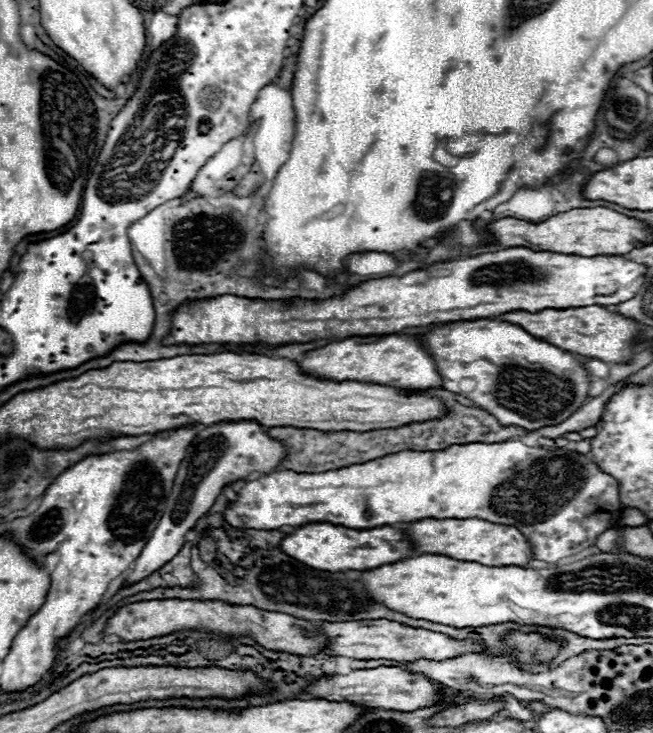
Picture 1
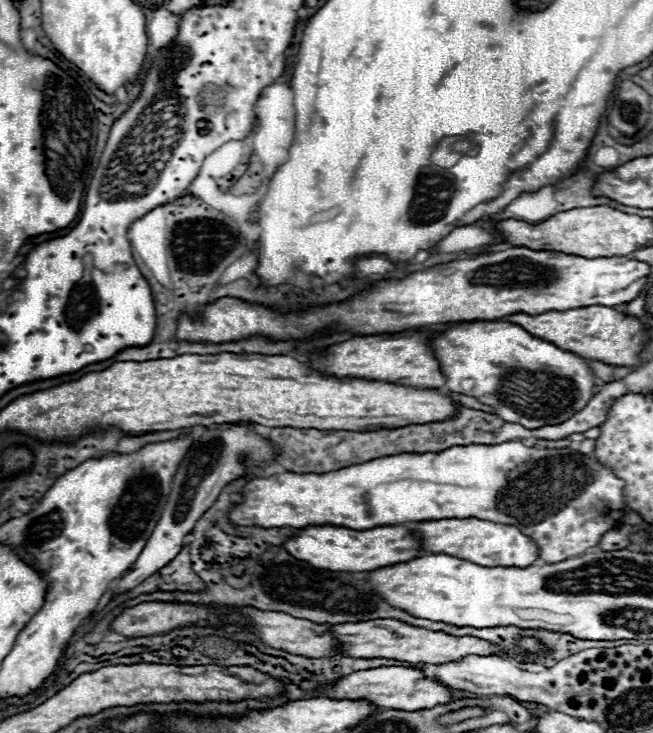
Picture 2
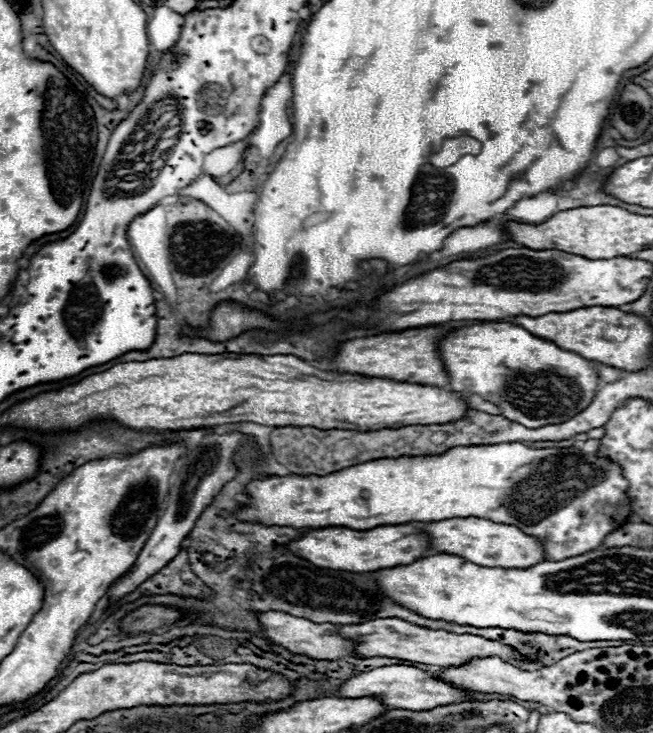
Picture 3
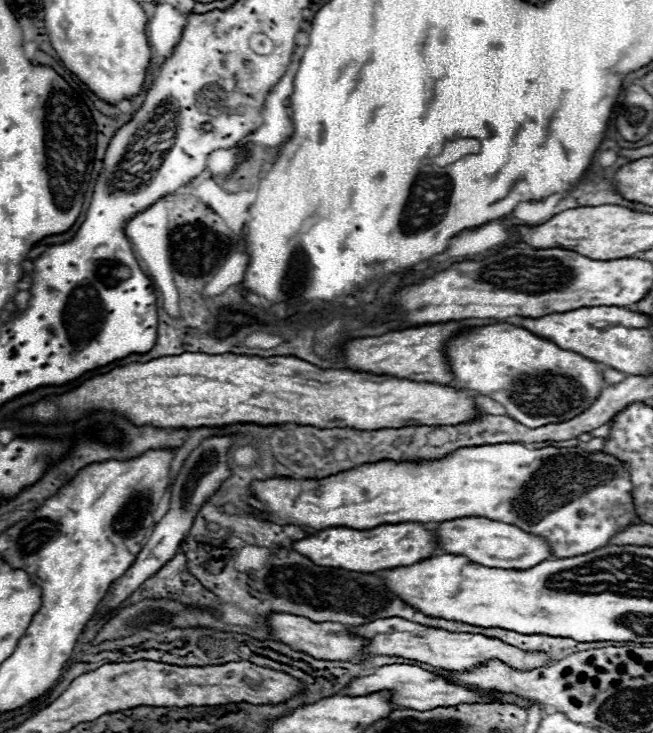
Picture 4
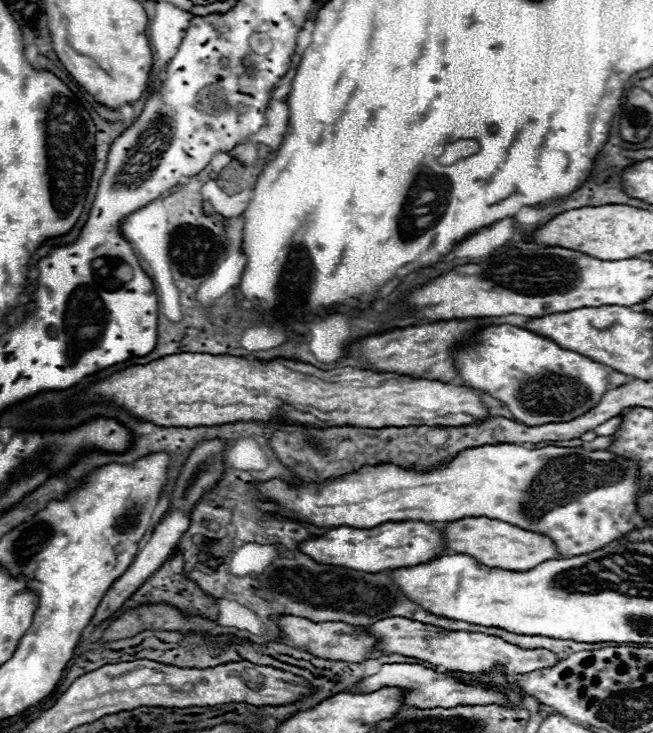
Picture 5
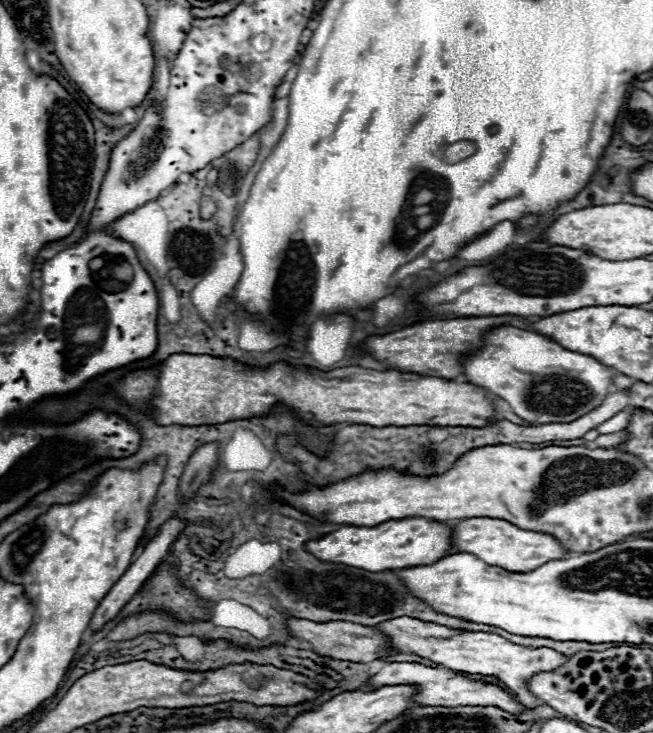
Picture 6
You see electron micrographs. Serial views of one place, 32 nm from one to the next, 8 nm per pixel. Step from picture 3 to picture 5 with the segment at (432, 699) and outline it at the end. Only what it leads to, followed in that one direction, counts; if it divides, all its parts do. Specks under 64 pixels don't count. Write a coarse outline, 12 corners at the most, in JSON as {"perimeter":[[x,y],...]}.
{"perimeter":[[384,664],[350,692],[404,688],[410,708],[510,706],[496,688],[462,684],[452,672]]}

